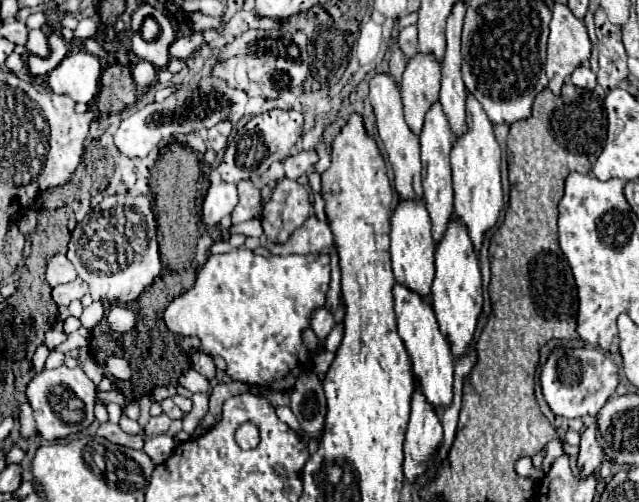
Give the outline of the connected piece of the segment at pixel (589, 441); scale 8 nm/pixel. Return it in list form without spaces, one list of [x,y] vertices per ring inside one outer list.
[[[592,423],[582,433],[580,453],[578,453],[578,479],[588,479],[588,475],[592,475],[600,467],[602,459],[604,459],[602,449],[596,443],[596,423]]]

